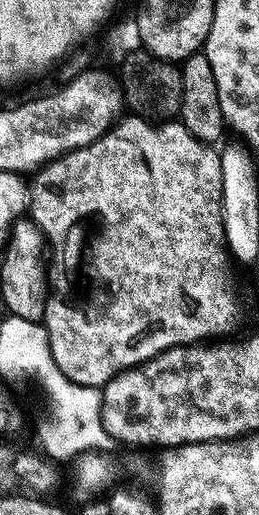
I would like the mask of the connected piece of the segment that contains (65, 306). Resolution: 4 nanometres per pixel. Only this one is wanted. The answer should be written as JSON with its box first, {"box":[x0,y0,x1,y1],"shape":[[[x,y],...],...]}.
{"box":[29,117,239,389],"shape":[[[147,117],[120,118],[115,126],[88,147],[69,152],[38,170],[29,187],[29,215],[36,228],[51,238],[55,246],[53,294],[48,298],[41,323],[47,328],[53,357],[67,378],[77,385],[102,389],[115,375],[128,367],[137,367],[170,347],[185,347],[207,341],[210,335],[223,335],[239,315],[239,299],[227,276],[228,252],[225,250],[222,197],[222,161],[214,146],[200,141],[179,121],[156,125]]]}

